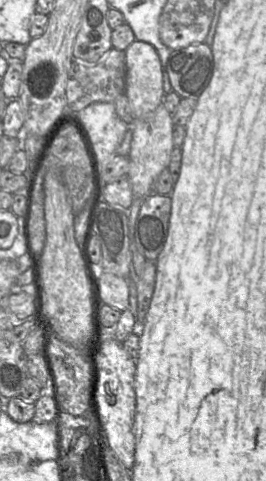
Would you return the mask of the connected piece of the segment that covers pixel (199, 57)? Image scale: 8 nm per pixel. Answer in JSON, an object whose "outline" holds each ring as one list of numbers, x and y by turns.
{"outline":[[203,42,172,50,167,61,167,73,173,90,181,98,198,97,213,73,210,46]]}

